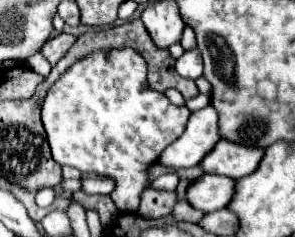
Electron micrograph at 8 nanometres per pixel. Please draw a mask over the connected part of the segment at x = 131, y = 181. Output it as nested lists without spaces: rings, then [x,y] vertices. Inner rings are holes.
[[[117,49],[93,53],[77,61],[47,93],[43,101],[43,125],[51,145],[51,155],[59,165],[69,165],[81,173],[95,173],[115,179],[115,189],[110,194],[117,209],[137,211],[143,189],[149,187],[149,167],[159,159],[163,149],[177,141],[187,125],[189,109],[171,105],[165,93],[151,91],[147,85],[147,63],[133,49]]]

